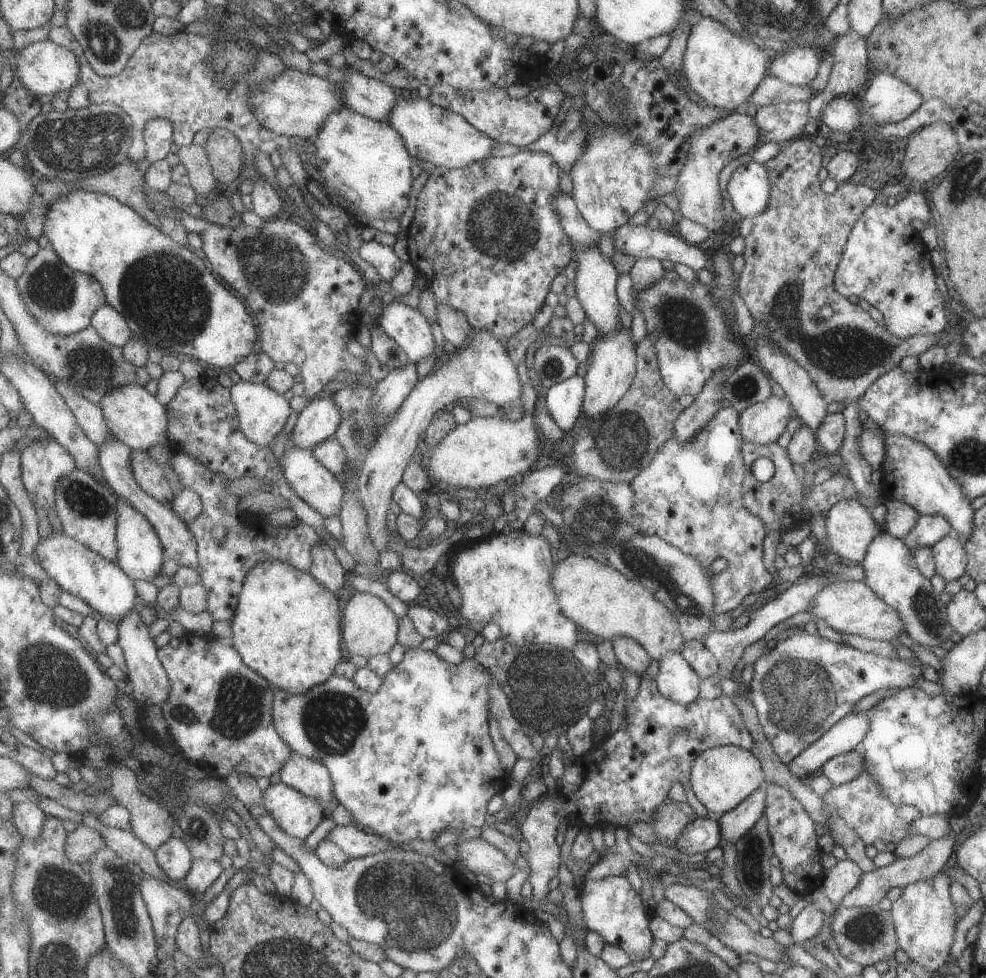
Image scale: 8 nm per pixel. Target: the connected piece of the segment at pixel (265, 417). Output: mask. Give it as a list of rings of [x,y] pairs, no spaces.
[[[241,380],[230,389],[232,390],[233,402],[240,414],[240,423],[244,433],[259,446],[272,448],[273,442],[277,440],[277,434],[283,432],[291,412],[294,412],[289,400],[276,390],[269,388],[267,383],[252,383]]]

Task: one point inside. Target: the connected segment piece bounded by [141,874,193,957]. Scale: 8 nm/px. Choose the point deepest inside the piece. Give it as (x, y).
(168, 906)

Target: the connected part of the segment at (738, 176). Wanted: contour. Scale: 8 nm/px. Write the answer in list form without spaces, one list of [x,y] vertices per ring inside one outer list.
[[[751,160],[732,171],[725,194],[741,218],[755,216],[768,205],[769,185],[765,167]]]

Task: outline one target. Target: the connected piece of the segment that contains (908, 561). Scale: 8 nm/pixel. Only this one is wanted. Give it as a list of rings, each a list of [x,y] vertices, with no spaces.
[[[879,532],[867,545],[860,566],[864,571],[863,582],[901,617],[909,638],[927,648],[950,645],[949,636],[954,631],[947,618],[946,605],[933,593],[929,579],[919,572],[911,550],[902,539]]]

